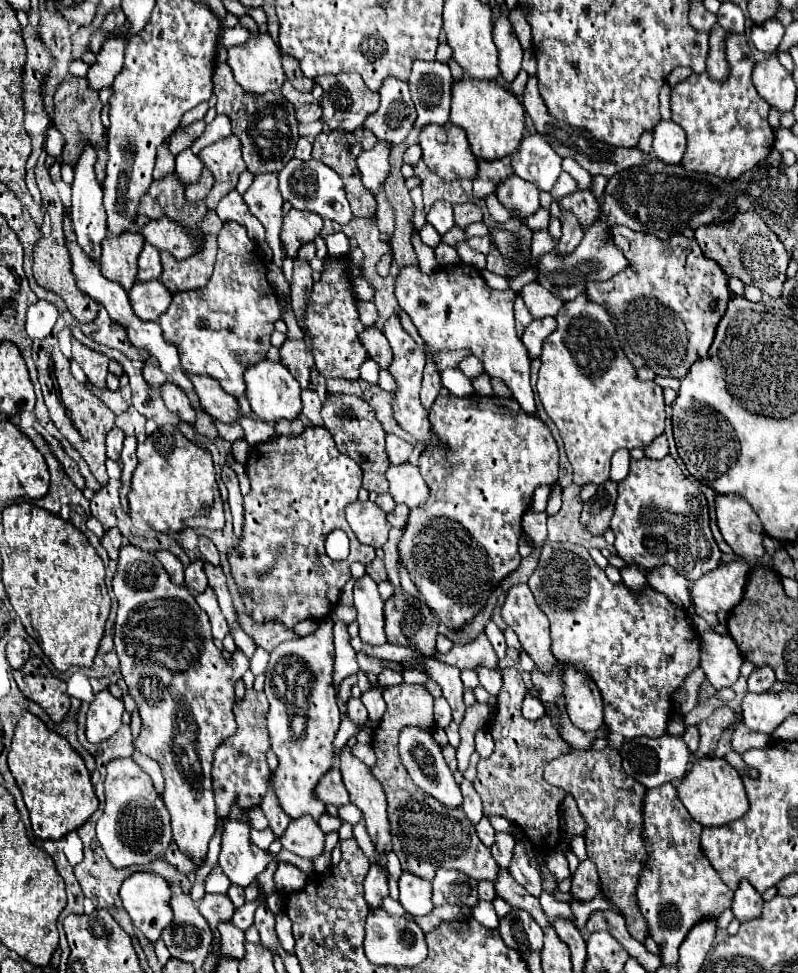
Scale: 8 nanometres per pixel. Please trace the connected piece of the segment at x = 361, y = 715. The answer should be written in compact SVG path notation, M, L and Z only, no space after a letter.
M350 698L350 700L348 700L348 704L346 704L346 714L348 714L348 718L350 718L354 724L358 724L358 726L362 726L362 724L368 722L368 714L366 714L366 708L364 708L364 704L362 704L360 698Z

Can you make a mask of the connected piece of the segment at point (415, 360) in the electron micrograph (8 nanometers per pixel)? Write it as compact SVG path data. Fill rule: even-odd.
M392 314L386 322L384 322L384 336L390 342L392 348L392 364L388 368L388 372L394 376L396 380L396 390L394 390L394 400L392 400L392 410L394 410L394 420L400 424L400 428L408 434L412 434L416 438L416 442L426 450L428 446L436 446L442 448L444 444L438 440L438 436L432 432L432 424L428 420L428 410L418 402L418 390L421 388L423 370L426 364L426 355L423 348L418 346L412 336L402 328L400 320L396 314Z

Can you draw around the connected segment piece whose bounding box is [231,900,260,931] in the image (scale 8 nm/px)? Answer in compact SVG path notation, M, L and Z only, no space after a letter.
M255 900L254 902L245 902L246 905L243 905L240 908L237 908L232 917L233 924L243 930L246 931L250 926L254 923L254 914L256 908L258 908L258 904L260 904L260 900Z

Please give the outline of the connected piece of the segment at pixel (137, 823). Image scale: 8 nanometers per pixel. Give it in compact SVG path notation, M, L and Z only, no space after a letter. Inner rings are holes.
M114 758L108 762L104 798L104 814L96 824L96 834L108 860L116 868L148 864L166 852L172 840L170 814L166 814L162 798L154 792L150 776L132 758Z

